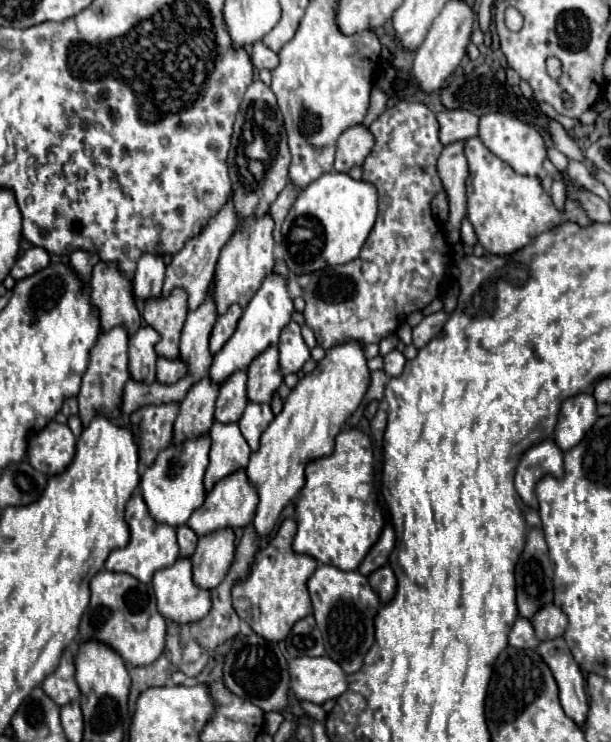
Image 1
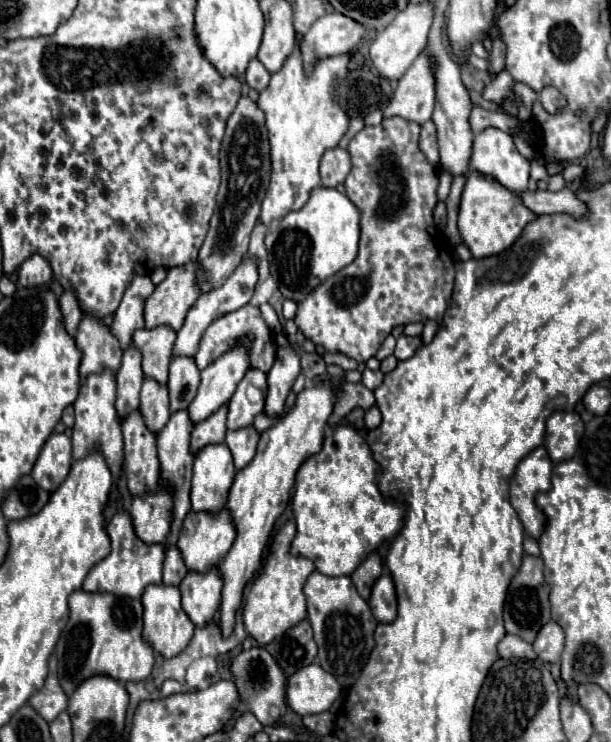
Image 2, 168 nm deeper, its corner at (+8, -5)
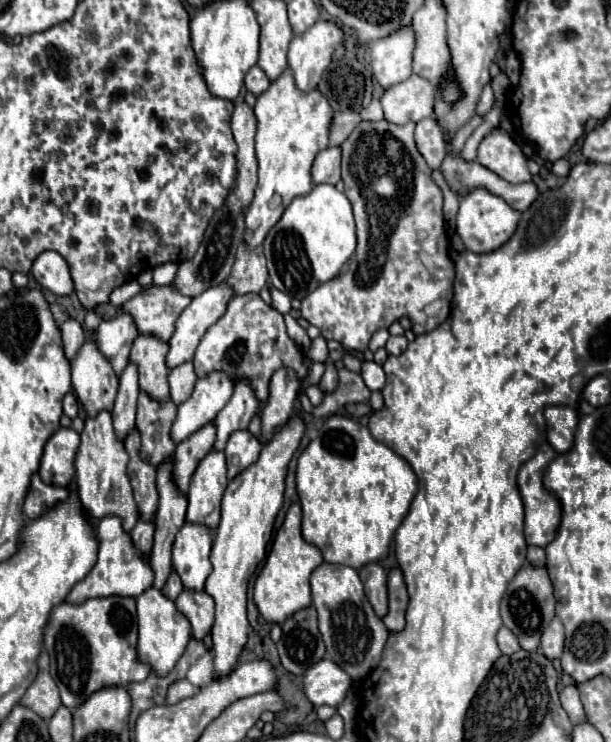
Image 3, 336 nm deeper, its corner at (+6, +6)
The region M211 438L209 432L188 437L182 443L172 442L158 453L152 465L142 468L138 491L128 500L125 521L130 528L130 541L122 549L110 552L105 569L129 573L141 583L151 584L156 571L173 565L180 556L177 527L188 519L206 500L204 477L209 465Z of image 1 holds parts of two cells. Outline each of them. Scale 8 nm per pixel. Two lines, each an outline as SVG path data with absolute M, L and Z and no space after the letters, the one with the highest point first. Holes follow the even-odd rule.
M209 432L200 436L188 437L182 443L172 442L158 453L152 465L142 468L138 491L144 496L152 517L177 528L187 524L188 519L206 500L204 477L209 465L211 438Z
M140 491L133 492L125 508L125 521L130 528L130 541L122 549L110 552L106 559L105 569L129 573L141 583L151 584L156 571L173 565L180 556L180 547L177 541L177 528L167 523L156 521L149 513L148 506L144 502L144 496Z

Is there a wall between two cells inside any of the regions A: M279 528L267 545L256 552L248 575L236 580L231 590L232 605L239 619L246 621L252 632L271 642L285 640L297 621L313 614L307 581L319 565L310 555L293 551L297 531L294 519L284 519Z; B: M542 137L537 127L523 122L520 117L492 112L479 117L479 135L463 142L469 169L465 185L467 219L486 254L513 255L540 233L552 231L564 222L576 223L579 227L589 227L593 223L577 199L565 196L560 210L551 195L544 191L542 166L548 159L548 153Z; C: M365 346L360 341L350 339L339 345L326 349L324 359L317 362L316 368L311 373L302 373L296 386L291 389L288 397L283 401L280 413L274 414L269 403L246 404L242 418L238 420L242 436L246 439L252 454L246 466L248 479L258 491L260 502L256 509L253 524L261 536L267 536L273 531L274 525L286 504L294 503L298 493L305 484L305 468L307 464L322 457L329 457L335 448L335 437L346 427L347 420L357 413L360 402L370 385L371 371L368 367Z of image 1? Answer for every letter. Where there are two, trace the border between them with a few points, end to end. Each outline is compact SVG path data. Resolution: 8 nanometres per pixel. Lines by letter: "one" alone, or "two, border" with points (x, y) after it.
A: one
B: two, border (476, 136), (491, 152), (501, 158), (518, 174), (541, 175)
C: two, border (275, 414), (262, 431), (259, 445), (253, 452)

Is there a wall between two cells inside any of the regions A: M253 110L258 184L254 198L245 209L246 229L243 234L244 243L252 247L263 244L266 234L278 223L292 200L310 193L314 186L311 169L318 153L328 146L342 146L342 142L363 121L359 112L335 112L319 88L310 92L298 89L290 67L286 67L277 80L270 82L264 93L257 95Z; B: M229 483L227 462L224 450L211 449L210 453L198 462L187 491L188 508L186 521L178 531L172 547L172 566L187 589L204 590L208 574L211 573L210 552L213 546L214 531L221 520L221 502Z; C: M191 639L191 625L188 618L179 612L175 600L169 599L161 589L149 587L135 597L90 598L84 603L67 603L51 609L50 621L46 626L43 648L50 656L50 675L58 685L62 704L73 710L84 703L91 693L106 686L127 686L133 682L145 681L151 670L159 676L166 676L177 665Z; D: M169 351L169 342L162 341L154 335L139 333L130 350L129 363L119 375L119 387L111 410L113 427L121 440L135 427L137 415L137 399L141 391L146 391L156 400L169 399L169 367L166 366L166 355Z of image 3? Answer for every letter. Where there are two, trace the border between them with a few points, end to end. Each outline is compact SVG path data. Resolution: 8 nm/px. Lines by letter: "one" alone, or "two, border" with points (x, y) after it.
A: two, border (335, 112), (330, 121), (329, 145)
B: two, border (186, 521), (205, 524), (214, 530)
C: two, border (136, 598), (137, 654), (151, 669)
D: two, border (129, 362), (131, 361), (137, 366), (138, 386), (141, 390)

